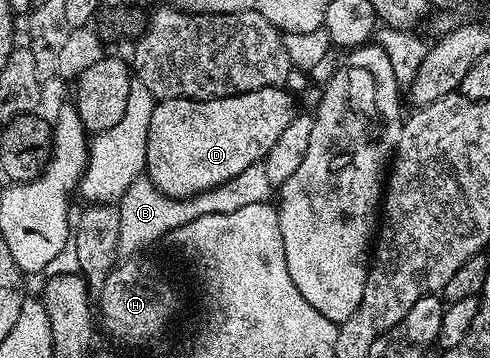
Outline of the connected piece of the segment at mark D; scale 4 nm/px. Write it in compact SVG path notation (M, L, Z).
M266 87L209 101L157 101L154 115L150 115L146 176L168 197L205 193L234 179L234 175L242 175L246 167L261 164L297 112L297 98L284 87Z

